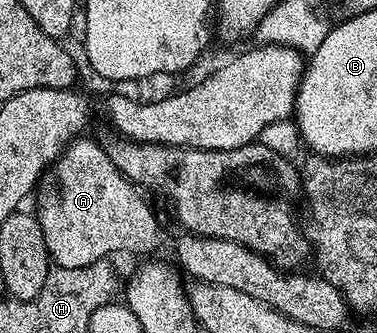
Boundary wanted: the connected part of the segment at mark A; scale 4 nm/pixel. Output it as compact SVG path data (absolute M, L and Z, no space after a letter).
M76 138L64 147L57 161L59 192L49 193L37 209L52 265L84 268L100 263L110 252L132 252L135 256L143 256L139 258L158 253L155 251L163 236L159 233L159 220L154 210L143 201L144 193L113 166L98 139L87 139Z

